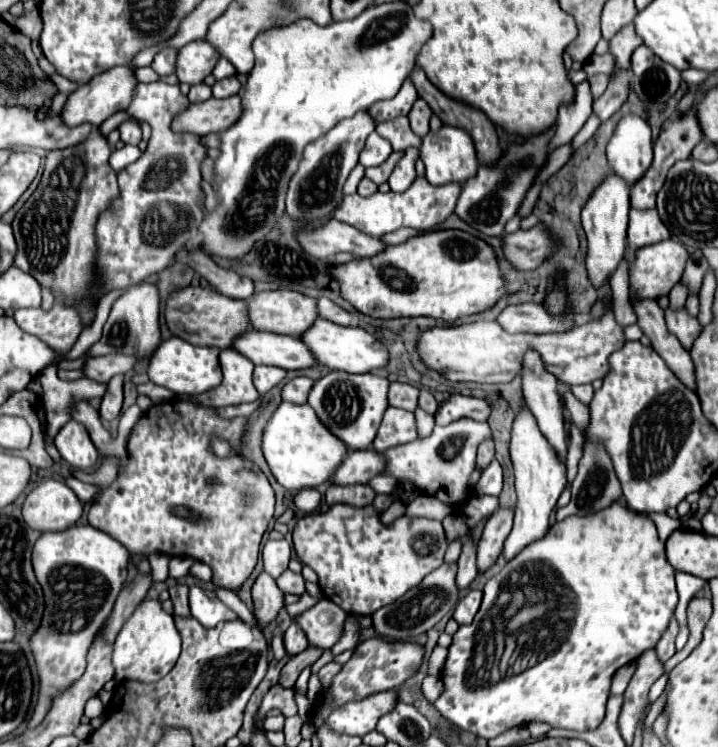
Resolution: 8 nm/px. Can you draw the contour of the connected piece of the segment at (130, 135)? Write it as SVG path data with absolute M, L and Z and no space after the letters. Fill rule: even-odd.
M135 119L123 121L119 125L119 133L121 133L121 141L129 143L129 145L137 145L141 141L141 125Z

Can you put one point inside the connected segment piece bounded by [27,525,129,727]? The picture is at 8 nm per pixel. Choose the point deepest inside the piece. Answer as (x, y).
(82, 569)

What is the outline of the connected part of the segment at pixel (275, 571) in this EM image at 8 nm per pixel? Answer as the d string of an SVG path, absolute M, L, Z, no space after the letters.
M283 537L279 541L267 541L267 545L263 547L265 571L269 571L269 575L273 575L273 577L279 577L289 565L291 551L293 551L293 545L287 537Z

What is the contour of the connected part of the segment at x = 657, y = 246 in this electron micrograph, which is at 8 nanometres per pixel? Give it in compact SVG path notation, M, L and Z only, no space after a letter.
M673 239L641 247L631 265L629 287L641 297L657 299L681 281L687 259L687 249Z

